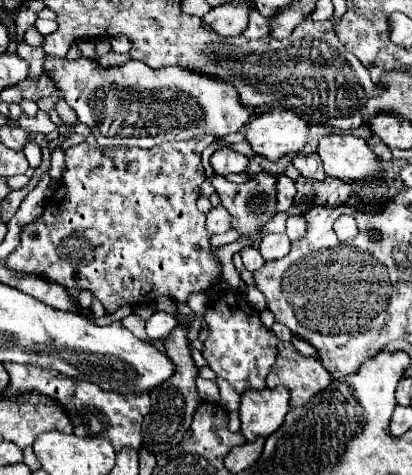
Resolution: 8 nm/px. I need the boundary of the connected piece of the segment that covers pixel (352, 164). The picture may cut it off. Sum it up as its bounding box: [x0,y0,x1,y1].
[317,135,383,181]

